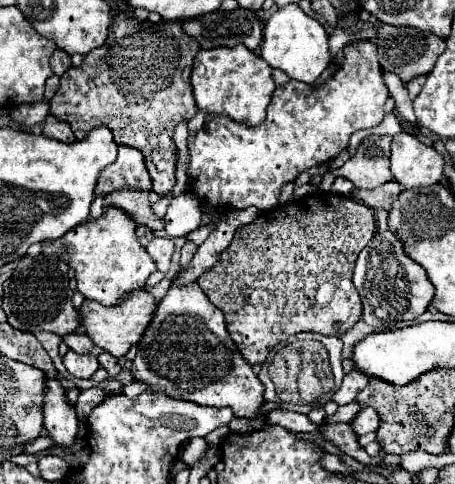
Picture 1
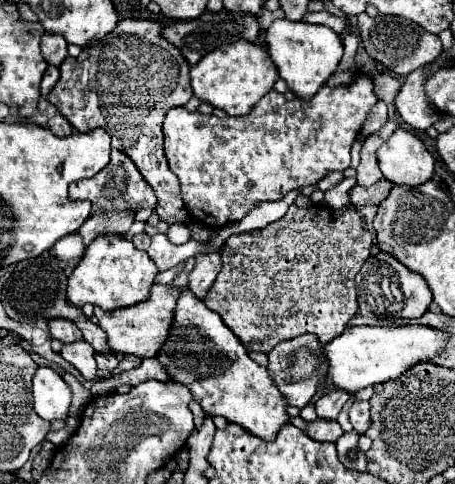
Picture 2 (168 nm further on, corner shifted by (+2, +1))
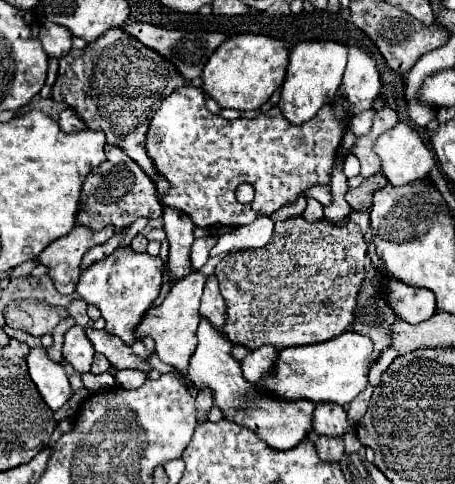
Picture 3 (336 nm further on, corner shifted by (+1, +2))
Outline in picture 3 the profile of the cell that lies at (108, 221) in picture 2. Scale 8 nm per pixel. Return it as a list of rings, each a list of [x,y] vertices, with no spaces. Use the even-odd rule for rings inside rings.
[[[77,226],[67,236],[55,240],[51,244],[51,248],[41,252],[39,260],[41,260],[41,264],[51,268],[49,276],[55,280],[55,288],[61,294],[71,294],[75,290],[83,254],[89,248],[107,242],[113,234],[115,234],[115,228],[111,228],[111,226],[107,226],[107,230],[99,230],[99,232]]]

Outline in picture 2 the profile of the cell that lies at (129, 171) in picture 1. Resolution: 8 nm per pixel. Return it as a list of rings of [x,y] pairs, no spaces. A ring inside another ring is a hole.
[[[112,149],[110,151],[110,163],[106,169],[102,169],[98,175],[90,179],[82,179],[74,185],[70,185],[70,197],[72,199],[88,199],[92,203],[92,215],[104,213],[104,211],[132,211],[136,213],[142,207],[154,209],[156,207],[156,195],[150,189],[150,185],[144,181],[136,165],[126,157],[122,151]]]

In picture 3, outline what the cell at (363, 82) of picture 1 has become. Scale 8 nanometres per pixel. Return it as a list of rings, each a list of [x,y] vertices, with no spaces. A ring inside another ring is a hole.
[[[185,86],[167,96],[155,112],[147,130],[147,154],[151,156],[157,172],[171,182],[171,192],[163,198],[163,204],[187,212],[193,224],[201,228],[241,226],[251,224],[261,214],[273,214],[281,206],[295,202],[295,198],[311,186],[329,184],[345,130],[345,122],[335,116],[335,108],[331,104],[325,104],[315,118],[299,126],[283,118],[279,106],[273,106],[269,112],[257,112],[255,118],[223,120],[205,108],[205,92],[201,88]],[[241,182],[255,186],[255,200],[245,206],[235,200],[235,190]]]

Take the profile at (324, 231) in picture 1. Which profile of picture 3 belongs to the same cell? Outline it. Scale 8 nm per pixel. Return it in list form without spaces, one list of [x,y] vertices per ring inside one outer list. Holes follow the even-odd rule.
[[[293,216],[275,222],[275,230],[267,246],[231,254],[215,268],[215,276],[219,278],[219,288],[227,304],[227,322],[223,326],[227,338],[233,344],[237,342],[251,350],[261,348],[265,344],[277,346],[281,350],[287,346],[317,344],[331,340],[333,336],[339,336],[353,322],[357,294],[365,280],[365,260],[365,236],[361,228],[349,220],[335,224],[327,218],[309,222],[303,216]]]

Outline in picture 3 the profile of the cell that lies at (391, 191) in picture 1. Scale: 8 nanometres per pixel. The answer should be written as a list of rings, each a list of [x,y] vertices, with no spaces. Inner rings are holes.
[[[375,174],[367,180],[363,180],[363,184],[359,188],[351,188],[347,194],[345,194],[345,200],[349,202],[349,206],[353,210],[369,210],[371,208],[371,198],[377,190],[385,188],[389,182],[383,174]]]

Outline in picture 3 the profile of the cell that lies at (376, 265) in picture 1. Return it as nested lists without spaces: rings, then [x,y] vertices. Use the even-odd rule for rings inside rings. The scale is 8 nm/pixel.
[[[381,274],[379,296],[387,300],[395,316],[409,324],[425,322],[437,312],[433,292],[427,292],[425,288],[411,288],[409,284],[403,284],[403,280],[387,274]]]

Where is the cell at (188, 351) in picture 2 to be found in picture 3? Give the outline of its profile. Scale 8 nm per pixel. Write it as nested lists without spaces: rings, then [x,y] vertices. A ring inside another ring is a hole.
[[[203,316],[197,328],[197,340],[199,344],[187,366],[187,378],[195,386],[209,388],[213,392],[213,402],[227,420],[251,428],[263,442],[277,450],[289,450],[307,436],[307,432],[311,430],[311,414],[315,408],[311,400],[295,400],[295,404],[291,404],[291,400],[275,400],[273,396],[267,396],[267,392],[257,388],[257,384],[245,380],[239,368],[239,360],[231,354],[233,342],[229,342],[227,336],[223,336]]]

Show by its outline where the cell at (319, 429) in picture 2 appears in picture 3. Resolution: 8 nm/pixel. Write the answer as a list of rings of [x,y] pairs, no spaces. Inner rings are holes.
[[[319,436],[315,440],[315,450],[321,460],[337,462],[343,456],[343,438],[335,436]]]

